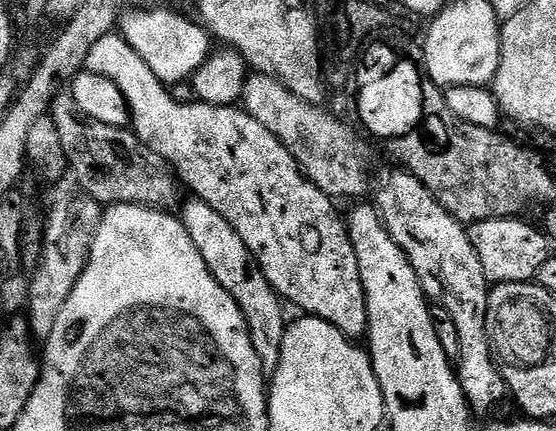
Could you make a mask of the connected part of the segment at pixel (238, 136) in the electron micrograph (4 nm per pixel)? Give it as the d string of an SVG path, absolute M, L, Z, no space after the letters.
M121 34L100 38L100 42L92 46L85 71L112 78L112 82L120 86L130 107L130 124L134 135L144 142L144 146L160 154L175 177L185 187L187 184L193 195L208 202L208 206L212 206L212 210L216 210L216 214L220 214L220 218L224 218L224 222L228 222L228 226L232 226L232 230L244 238L244 246L248 246L264 278L268 278L283 301L290 303L291 300L296 307L303 308L301 311L305 315L319 316L355 342L367 335L366 295L343 213L341 216L337 208L339 205L305 176L296 158L282 145L276 134L272 134L241 107L178 101L171 89L156 78L152 70L148 70L148 62L144 62L144 58L132 50Z

